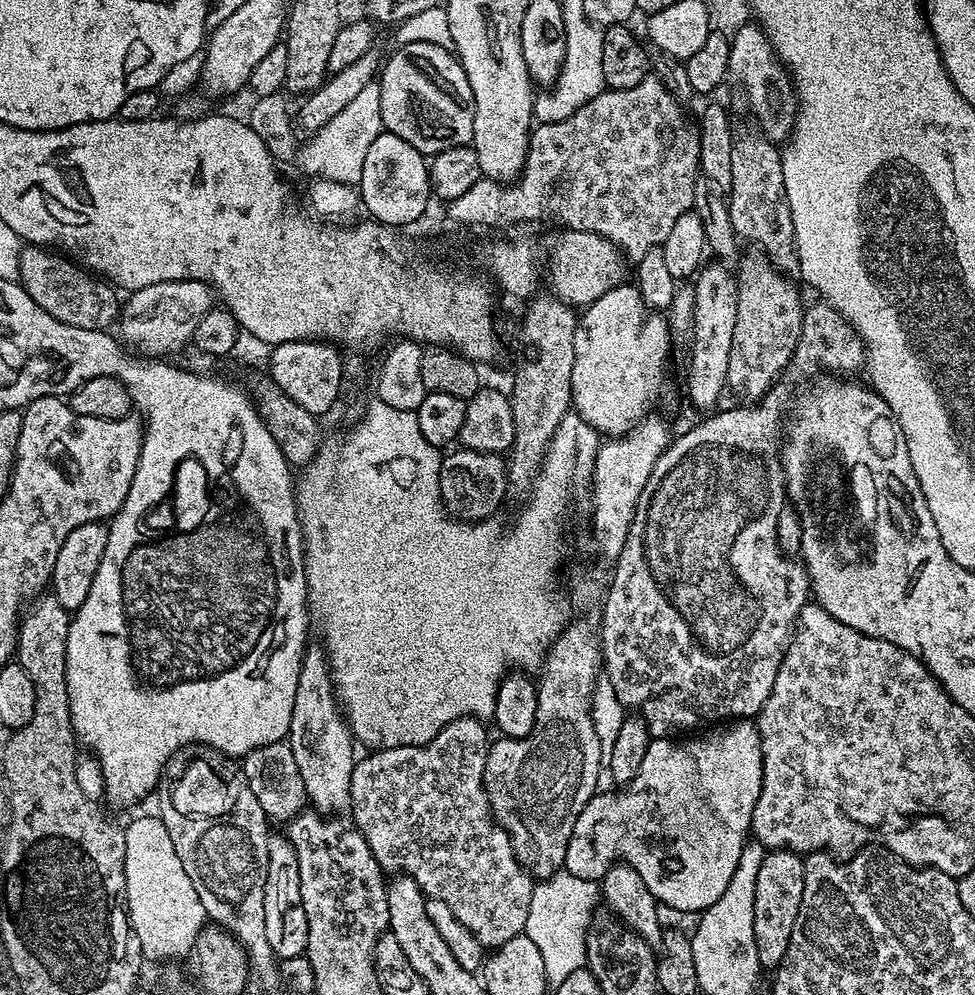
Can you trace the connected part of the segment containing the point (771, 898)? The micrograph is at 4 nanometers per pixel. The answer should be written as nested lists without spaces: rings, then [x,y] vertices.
[[[774,848],[765,851],[762,866],[758,866],[758,882],[754,890],[754,938],[758,946],[761,965],[775,965],[786,954],[786,946],[790,946],[790,934],[798,918],[798,906],[802,906],[802,890],[805,886],[806,870],[804,856],[801,853],[792,852],[789,848]]]

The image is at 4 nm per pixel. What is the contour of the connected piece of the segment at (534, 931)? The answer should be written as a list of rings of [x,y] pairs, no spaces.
[[[563,870],[557,872],[555,876],[551,876],[549,880],[539,881],[533,887],[530,914],[526,914],[524,932],[530,938],[530,942],[534,942],[534,946],[538,946],[538,951],[541,952],[544,959],[544,969],[549,974],[556,972],[567,974],[576,972],[582,967],[581,961],[588,954],[586,950],[588,927],[601,896],[597,881],[574,878],[574,874]]]

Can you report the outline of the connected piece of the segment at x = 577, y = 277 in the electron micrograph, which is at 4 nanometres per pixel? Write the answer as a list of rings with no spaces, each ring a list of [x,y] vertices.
[[[567,229],[555,240],[548,256],[548,278],[551,286],[549,289],[557,299],[572,307],[588,307],[597,301],[602,294],[622,285],[627,277],[625,276],[624,263],[626,263],[625,257],[617,245],[606,238],[602,238],[597,232]]]

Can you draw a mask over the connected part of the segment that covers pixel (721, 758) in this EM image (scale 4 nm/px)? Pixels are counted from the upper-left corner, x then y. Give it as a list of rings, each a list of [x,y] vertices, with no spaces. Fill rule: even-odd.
[[[748,718],[737,719],[724,727],[728,726],[721,732],[712,732],[697,740],[684,740],[681,744],[675,744],[672,738],[653,739],[646,750],[646,758],[642,758],[642,766],[648,768],[648,800],[627,800],[626,804],[626,821],[634,826],[650,812],[674,816],[674,882],[646,882],[646,886],[654,889],[657,901],[683,906],[693,914],[714,906],[714,902],[722,898],[722,890],[730,886],[730,878],[734,878],[738,858],[742,858],[742,850],[752,830],[754,806],[764,781],[759,727]]]

